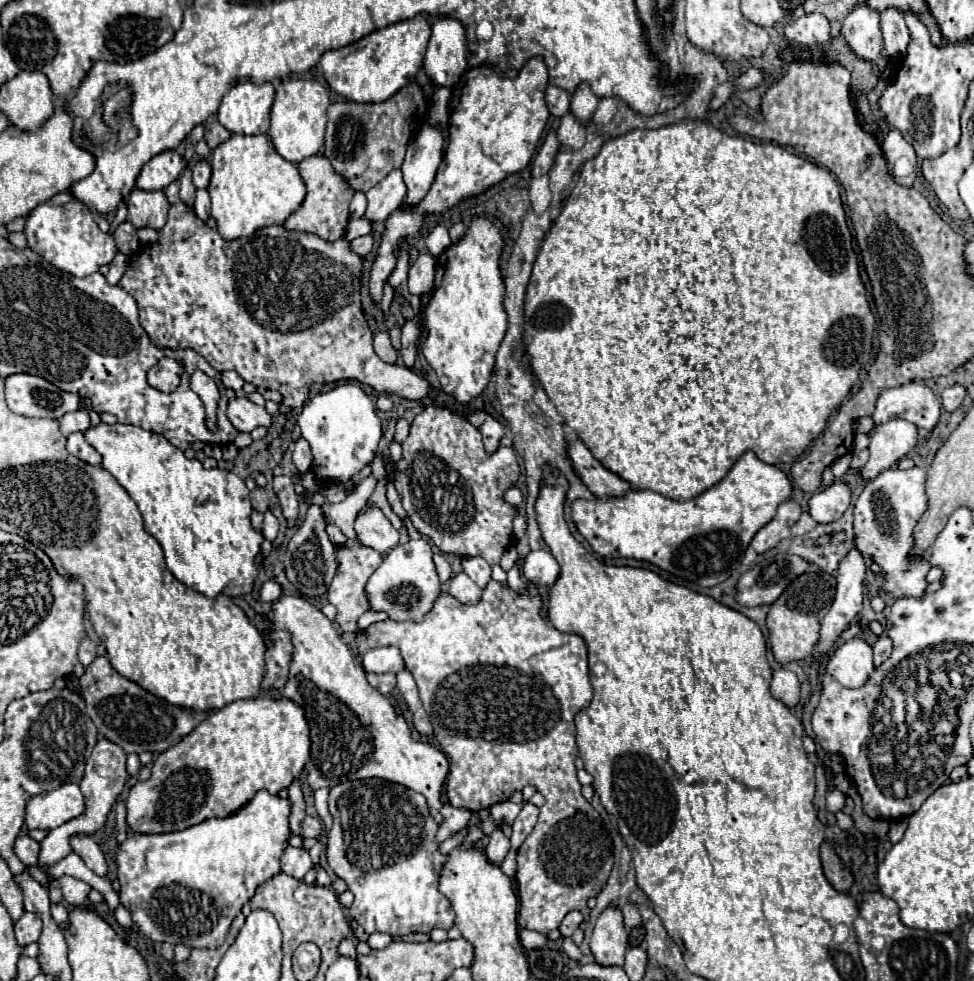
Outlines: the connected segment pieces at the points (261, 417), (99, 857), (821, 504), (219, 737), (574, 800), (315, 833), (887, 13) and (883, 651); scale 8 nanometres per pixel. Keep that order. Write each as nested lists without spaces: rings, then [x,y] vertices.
[[[248,398],[230,400],[226,416],[234,424],[234,428],[238,428],[240,432],[252,432],[258,426],[266,426],[268,428],[272,424],[272,418],[266,412],[266,408],[264,406],[256,406]]]
[[[78,834],[70,840],[72,850],[86,862],[86,866],[98,874],[98,876],[106,876],[108,874],[108,862],[104,858],[104,852],[100,850],[100,846],[92,840],[92,836],[84,836]]]
[[[834,482],[808,500],[808,514],[816,524],[838,520],[850,506],[850,488],[844,482]]]
[[[260,696],[256,700],[236,700],[228,706],[224,706],[222,710],[216,710],[212,712],[206,720],[202,720],[186,738],[182,738],[182,742],[178,742],[176,746],[172,746],[170,750],[162,752],[156,760],[154,760],[154,766],[152,766],[152,776],[144,782],[136,782],[132,788],[130,788],[130,794],[128,794],[128,800],[126,800],[126,808],[128,808],[128,814],[126,814],[126,822],[130,826],[130,830],[134,830],[136,834],[166,834],[166,832],[178,832],[178,830],[186,830],[198,822],[204,822],[208,818],[226,818],[230,814],[234,814],[236,810],[240,810],[246,802],[250,802],[250,798],[254,798],[254,794],[262,788],[266,788],[270,794],[278,794],[282,788],[288,788],[290,782],[302,772],[304,764],[308,762],[310,758],[310,730],[308,730],[308,724],[306,724],[306,718],[304,718],[304,710],[300,706],[296,706],[292,700],[288,698],[282,698],[282,700],[272,700],[270,696]]]
[[[492,580],[486,586],[486,590],[482,594],[482,600],[476,606],[464,606],[454,596],[442,594],[436,600],[432,612],[428,612],[424,616],[424,622],[420,622],[420,624],[416,624],[416,622],[392,622],[392,620],[376,622],[376,624],[370,624],[364,630],[358,630],[356,644],[358,644],[358,652],[360,654],[366,654],[368,650],[378,648],[378,646],[394,646],[394,648],[400,650],[400,654],[404,658],[404,664],[406,664],[406,670],[414,676],[416,686],[420,690],[420,700],[424,704],[426,714],[430,716],[432,726],[434,726],[434,738],[438,740],[442,752],[446,754],[446,758],[450,762],[450,772],[448,772],[450,788],[448,788],[448,778],[446,778],[446,796],[448,796],[448,790],[450,790],[450,796],[448,796],[450,806],[466,808],[470,812],[476,812],[480,808],[490,808],[492,804],[510,798],[514,792],[521,791],[528,785],[534,786],[546,798],[544,808],[540,810],[536,828],[530,832],[530,836],[518,848],[518,860],[516,860],[518,862],[516,882],[518,882],[518,898],[520,898],[518,926],[520,928],[528,928],[528,930],[536,930],[536,932],[542,932],[542,934],[548,934],[550,930],[560,926],[560,922],[564,920],[564,916],[570,910],[586,908],[588,898],[596,896],[606,886],[606,880],[608,880],[610,870],[614,866],[614,856],[612,856],[610,832],[604,830],[600,814],[580,794],[580,782],[576,778],[576,766],[574,766],[574,760],[578,756],[574,716],[576,716],[578,710],[586,708],[590,704],[590,700],[592,700],[592,684],[590,684],[590,676],[588,676],[588,654],[586,654],[584,640],[580,636],[576,636],[576,634],[562,634],[554,626],[548,626],[548,622],[542,620],[542,616],[540,616],[540,596],[538,596],[538,590],[534,586],[530,586],[524,596],[518,596],[508,586],[502,586],[502,584]]]
[[[306,816],[306,820],[302,822],[302,838],[318,838],[322,832],[322,824],[318,818]]]
[[[888,8],[880,14],[880,30],[884,38],[884,50],[888,56],[904,56],[910,42],[910,32],[906,28],[904,16],[896,8]]]
[[[882,634],[874,644],[874,666],[880,666],[890,654],[892,654],[892,642],[886,634]]]

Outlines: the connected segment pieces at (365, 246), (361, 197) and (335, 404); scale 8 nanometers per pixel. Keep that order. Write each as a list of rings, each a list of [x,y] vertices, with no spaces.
[[[366,234],[366,236],[360,236],[360,238],[354,238],[352,242],[350,242],[350,248],[358,254],[358,256],[366,256],[370,250],[372,250],[372,236],[370,234]]]
[[[356,192],[350,202],[350,218],[362,218],[364,212],[366,212],[366,194]]]
[[[352,382],[340,384],[328,392],[314,396],[308,404],[304,404],[298,426],[302,430],[302,438],[310,442],[312,448],[312,472],[322,482],[322,486],[340,484],[346,494],[354,492],[352,478],[372,462],[378,442],[382,438],[382,422],[376,414],[374,402],[366,392]]]

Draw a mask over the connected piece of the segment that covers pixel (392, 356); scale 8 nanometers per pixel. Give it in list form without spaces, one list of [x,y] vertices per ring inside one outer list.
[[[376,332],[374,334],[374,350],[376,354],[388,362],[388,364],[394,364],[398,360],[398,352],[394,350],[394,346],[390,344],[390,336],[388,332]]]

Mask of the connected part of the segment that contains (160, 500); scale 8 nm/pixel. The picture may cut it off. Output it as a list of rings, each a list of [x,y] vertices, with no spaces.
[[[100,422],[96,426],[90,426],[84,432],[84,438],[90,446],[94,446],[100,452],[102,468],[108,470],[136,502],[144,518],[146,532],[160,542],[166,554],[166,566],[174,574],[174,578],[178,578],[182,584],[190,586],[192,590],[208,598],[216,598],[218,594],[226,594],[234,598],[252,590],[258,574],[258,566],[254,558],[260,552],[260,544],[264,538],[260,532],[256,532],[250,526],[252,506],[248,498],[248,488],[242,478],[238,478],[230,470],[220,470],[220,468],[206,470],[196,458],[188,460],[184,452],[172,446],[162,434],[132,424]]]

